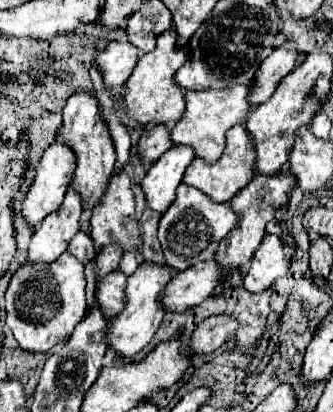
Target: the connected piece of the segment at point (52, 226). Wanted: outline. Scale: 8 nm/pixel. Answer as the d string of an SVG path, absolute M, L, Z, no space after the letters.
M69 188L61 208L49 214L31 236L27 262L57 260L67 250L71 238L79 232L81 212L81 196L73 188Z

